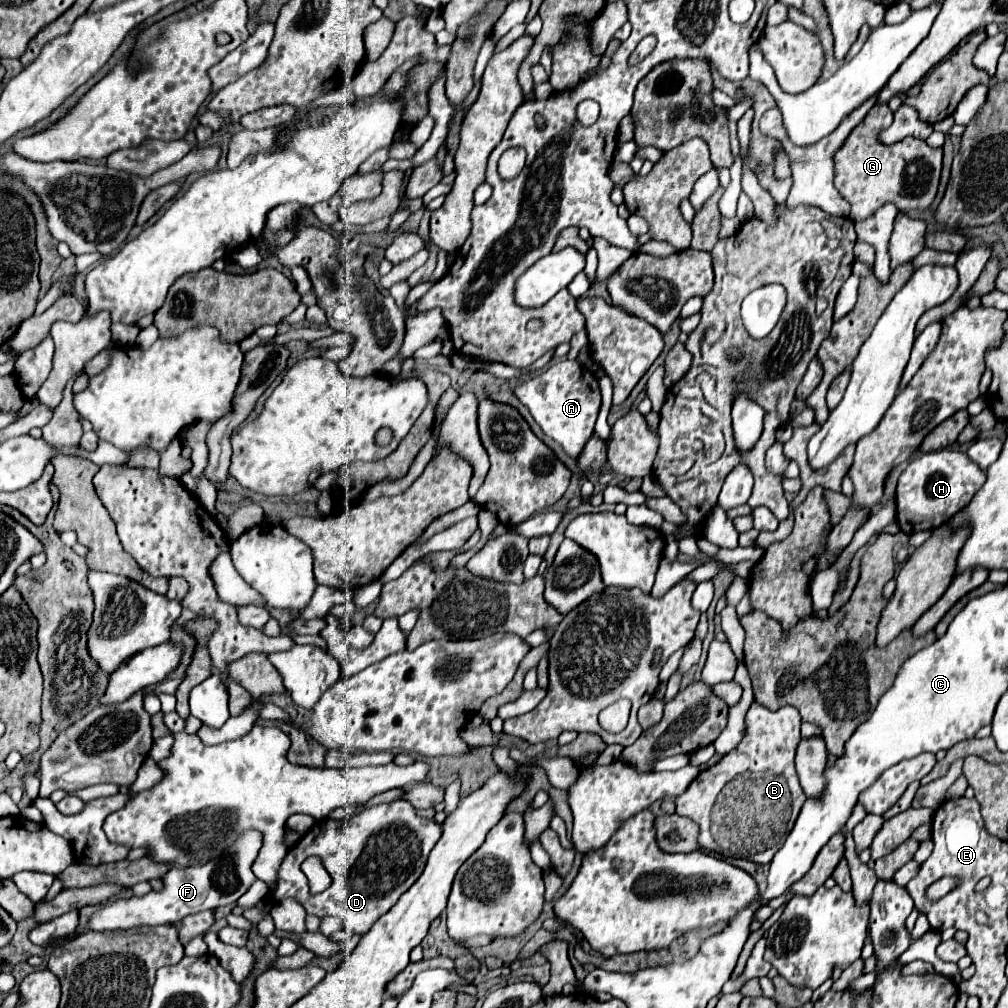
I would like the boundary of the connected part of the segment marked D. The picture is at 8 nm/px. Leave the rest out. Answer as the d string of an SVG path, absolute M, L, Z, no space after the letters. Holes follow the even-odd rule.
M408 801L372 805L348 821L316 821L282 861L276 889L270 899L272 903L288 897L296 899L308 915L338 917L346 931L364 935L384 913L388 913L388 909L392 909L400 895L416 883L424 871L428 853L440 835L440 825L418 817ZM310 855L318 855L332 875L332 885L318 895L310 893L308 879L300 871L300 863Z

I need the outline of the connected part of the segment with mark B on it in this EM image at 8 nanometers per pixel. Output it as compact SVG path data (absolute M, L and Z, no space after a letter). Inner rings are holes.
M752 703L746 715L746 737L742 739L742 745L724 755L716 765L700 771L696 781L692 781L692 785L676 797L676 813L682 813L698 823L698 841L702 849L716 853L718 843L722 851L720 855L724 857L740 857L756 863L772 861L776 849L784 845L784 837L774 837L772 829L782 829L784 825L780 821L788 821L788 825L792 825L806 801L794 769L794 753L800 741L800 721L802 719L792 705L770 711ZM752 813L760 813L760 821L752 821ZM764 817L770 817L768 829ZM740 837L742 843L746 839L744 849L736 845L740 843ZM752 853L756 853L756 857L752 857Z

